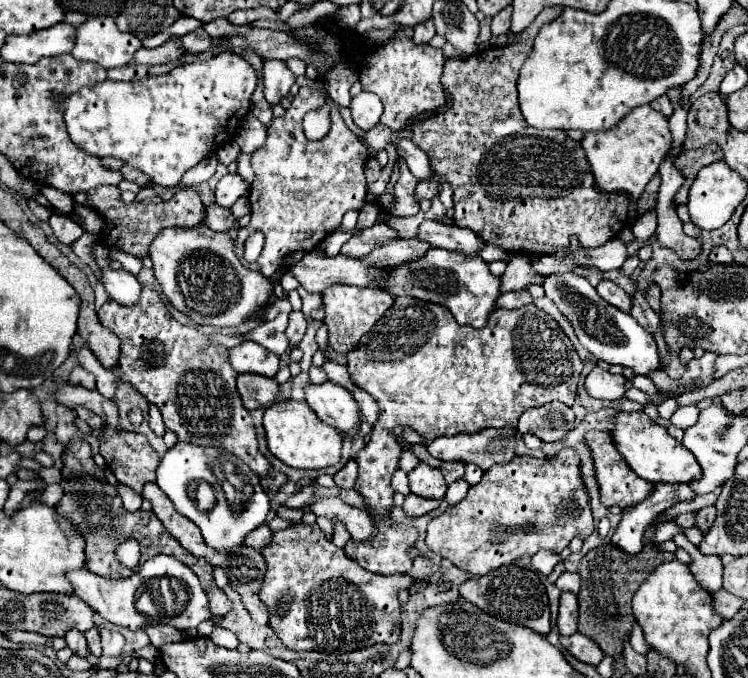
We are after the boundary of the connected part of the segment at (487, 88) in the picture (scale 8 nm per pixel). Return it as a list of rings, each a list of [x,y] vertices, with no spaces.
[[[557,5],[557,7],[547,7],[547,9],[543,9],[543,11],[537,15],[537,19],[535,19],[525,31],[521,31],[521,35],[519,35],[519,39],[517,39],[515,43],[509,43],[509,45],[505,45],[505,47],[489,47],[489,49],[487,49],[487,55],[477,53],[477,55],[471,55],[469,59],[457,59],[457,57],[447,59],[445,67],[449,67],[449,83],[455,85],[455,87],[467,87],[467,93],[457,93],[445,113],[439,113],[439,115],[435,115],[435,117],[423,121],[423,123],[413,125],[413,143],[417,143],[417,145],[429,155],[431,167],[433,167],[433,171],[435,171],[433,181],[421,181],[421,183],[417,185],[417,191],[415,191],[417,199],[425,199],[425,197],[427,197],[427,199],[433,199],[433,195],[439,193],[441,183],[443,183],[443,181],[449,181],[451,187],[453,187],[453,191],[455,191],[455,193],[453,193],[453,203],[455,203],[453,225],[463,227],[463,229],[471,229],[471,231],[473,231],[475,235],[479,235],[485,243],[491,243],[491,245],[495,245],[495,247],[501,247],[503,251],[509,253],[551,255],[551,253],[555,253],[557,249],[563,249],[563,247],[569,245],[569,235],[571,235],[571,233],[575,233],[575,235],[579,237],[579,245],[581,245],[581,247],[585,247],[585,249],[595,249],[595,247],[605,245],[609,239],[617,237],[617,235],[621,233],[623,225],[627,223],[629,195],[627,195],[627,193],[605,193],[605,191],[599,191],[599,189],[595,187],[595,177],[593,177],[591,167],[589,167],[589,163],[587,163],[585,151],[581,149],[581,143],[579,143],[579,141],[573,143],[573,139],[571,139],[565,131],[557,131],[557,129],[545,129],[545,131],[541,131],[541,129],[529,127],[529,125],[525,123],[525,119],[523,119],[523,115],[521,115],[521,109],[519,109],[519,103],[517,103],[517,87],[515,87],[515,83],[517,83],[519,69],[521,69],[523,61],[525,61],[527,55],[531,53],[533,39],[537,37],[539,29],[541,29],[545,23],[555,21],[561,13],[563,13],[563,7],[559,7],[559,5]]]

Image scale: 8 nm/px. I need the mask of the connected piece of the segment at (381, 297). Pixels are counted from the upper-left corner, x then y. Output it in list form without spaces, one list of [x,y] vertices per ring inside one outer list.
[[[335,285],[327,287],[323,293],[323,309],[325,309],[325,323],[329,327],[329,345],[337,353],[349,353],[357,347],[359,339],[381,319],[381,315],[393,305],[393,297],[383,289],[371,287],[353,287],[353,285]]]

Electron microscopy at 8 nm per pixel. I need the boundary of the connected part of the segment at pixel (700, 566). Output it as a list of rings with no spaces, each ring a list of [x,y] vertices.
[[[677,533],[673,537],[673,541],[677,543],[677,547],[683,547],[693,557],[693,563],[689,565],[689,569],[691,569],[695,581],[709,593],[719,591],[723,587],[721,585],[721,581],[723,581],[721,557],[717,557],[717,555],[701,555],[697,551],[697,547],[691,545],[683,533]]]

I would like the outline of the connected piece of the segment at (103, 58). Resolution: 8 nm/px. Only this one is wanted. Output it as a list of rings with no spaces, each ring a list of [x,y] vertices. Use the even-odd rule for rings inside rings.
[[[93,17],[77,27],[73,57],[111,69],[129,65],[133,53],[141,47],[135,35],[117,29],[113,17]]]

